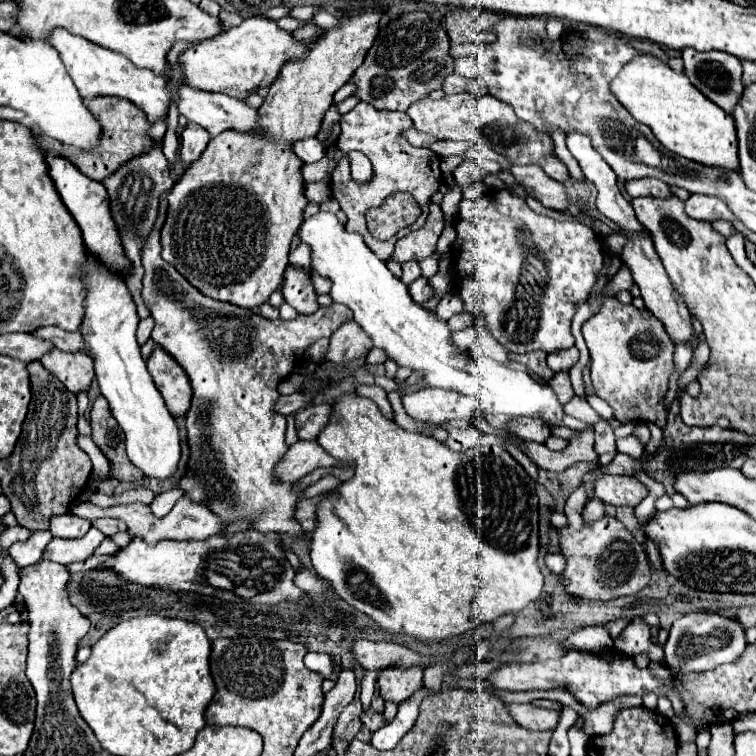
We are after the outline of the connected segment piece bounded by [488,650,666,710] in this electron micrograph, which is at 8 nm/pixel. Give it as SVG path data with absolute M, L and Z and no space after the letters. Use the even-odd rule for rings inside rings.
M604 650L604 652L568 652L562 658L556 660L536 660L536 662L514 662L506 664L494 674L488 676L488 680L498 690L554 690L564 688L570 694L576 696L576 700L586 708L598 708L602 702L608 702L616 696L636 694L646 696L648 692L654 692L656 696L666 696L666 686L652 674L650 668L638 668L634 664L632 656L626 656L622 652Z

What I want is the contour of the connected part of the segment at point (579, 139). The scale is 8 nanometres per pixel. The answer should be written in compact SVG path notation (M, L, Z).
M568 132L566 144L568 144L568 150L572 152L572 156L578 160L584 176L598 188L596 208L600 210L600 214L608 216L610 220L618 222L624 230L630 232L630 228L624 226L624 220L628 220L628 224L634 224L632 204L622 198L614 170L596 152L590 136L586 136L582 132Z

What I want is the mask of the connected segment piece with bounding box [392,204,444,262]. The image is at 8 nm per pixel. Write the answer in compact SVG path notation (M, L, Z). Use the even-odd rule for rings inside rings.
M430 204L430 216L426 224L400 238L400 242L396 242L392 258L398 262L408 262L408 260L420 262L432 256L436 252L436 242L442 230L444 230L444 214L438 204Z

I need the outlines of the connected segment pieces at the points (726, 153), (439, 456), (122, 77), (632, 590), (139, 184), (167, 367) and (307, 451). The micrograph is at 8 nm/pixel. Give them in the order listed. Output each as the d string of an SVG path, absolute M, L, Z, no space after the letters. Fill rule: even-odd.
M638 54L610 82L610 90L634 116L634 120L646 124L670 152L702 164L718 164L738 170L734 118L722 108L716 108L716 104L712 104L696 86L692 86L684 72L672 70L666 62L652 54Z
M344 394L336 400L336 408L330 416L330 424L320 432L318 442L338 460L354 470L354 476L336 488L336 496L320 504L318 528L312 534L310 558L320 578L332 582L336 594L356 610L370 616L380 628L396 634L408 634L418 642L442 642L452 636L460 636L480 624L490 624L496 618L512 612L518 614L524 606L538 600L544 588L544 576L538 568L540 536L538 536L538 494L536 482L524 472L524 468L502 446L476 446L466 452L454 452L446 444L402 430L396 422L382 416L376 404L356 394Z
M54 28L48 34L46 42L60 52L60 58L84 100L94 100L100 96L126 98L132 104L136 104L140 110L144 110L150 122L156 122L158 118L166 118L168 94L164 92L166 80L162 76L156 76L152 70L136 68L134 64L128 64L128 60L124 60L124 56L120 56L118 52L100 48L82 36L68 34L64 28Z
M580 484L568 496L564 508L570 526L560 530L560 548L568 560L566 570L560 574L566 590L586 600L614 600L620 596L638 594L642 588L650 584L652 578L652 570L642 544L614 516L604 516L588 524L582 516L586 504L588 504L588 494Z
M154 146L150 154L138 156L136 160L130 160L128 164L124 164L124 168L120 168L120 172L116 172L116 176L108 176L108 180L104 180L106 192L108 192L108 200L110 200L110 214L112 220L116 224L122 248L124 248L124 256L130 260L130 272L126 276L126 286L132 292L132 298L136 302L138 308L138 316L146 318L150 316L148 308L142 302L142 260L140 260L140 252L144 246L144 240L150 236L156 216L158 216L158 198L162 192L168 192L174 182L170 180L170 168L168 162L162 154L162 146Z
M160 346L154 348L146 364L158 392L166 400L170 414L184 416L192 398L192 386L184 368Z
M298 440L290 446L284 460L276 466L276 476L282 480L298 480L320 466L334 466L336 460L316 442L316 440Z

